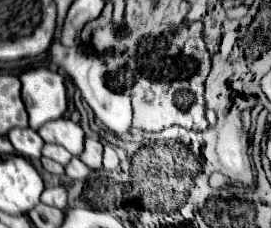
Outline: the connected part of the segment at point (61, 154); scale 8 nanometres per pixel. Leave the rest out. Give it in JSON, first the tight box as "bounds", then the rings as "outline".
{"bounds":[41,144,73,166],"outline":[[[45,144],[43,150],[41,150],[41,154],[43,154],[45,158],[51,158],[51,160],[59,162],[61,166],[67,166],[67,162],[73,158],[73,156],[71,156],[63,146],[59,146],[59,144]]]}

